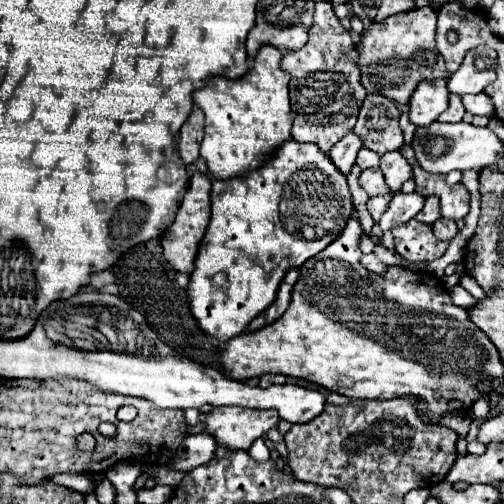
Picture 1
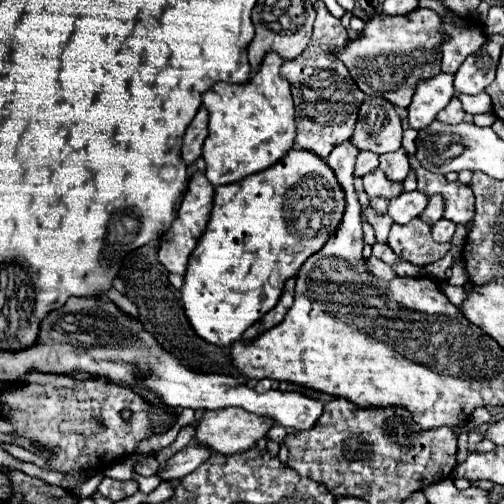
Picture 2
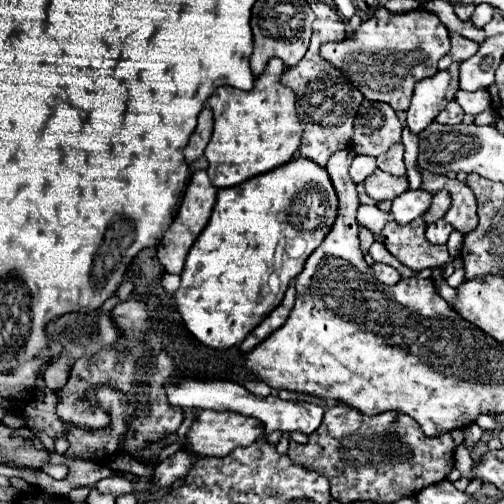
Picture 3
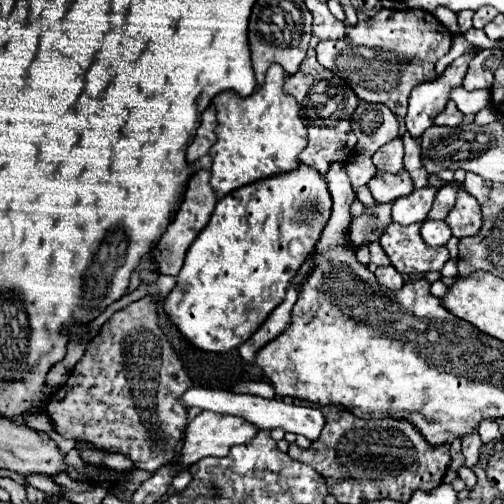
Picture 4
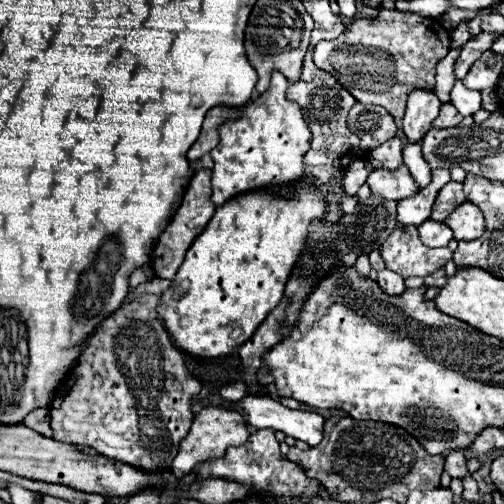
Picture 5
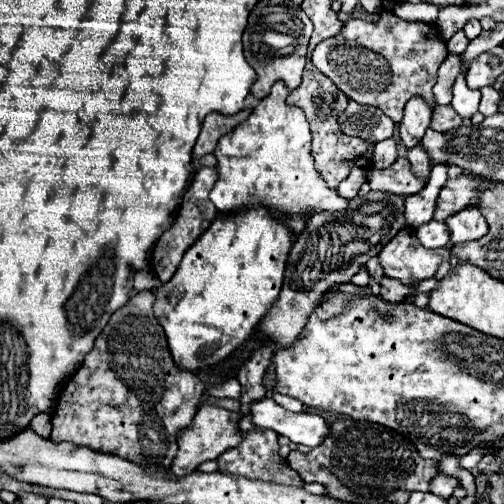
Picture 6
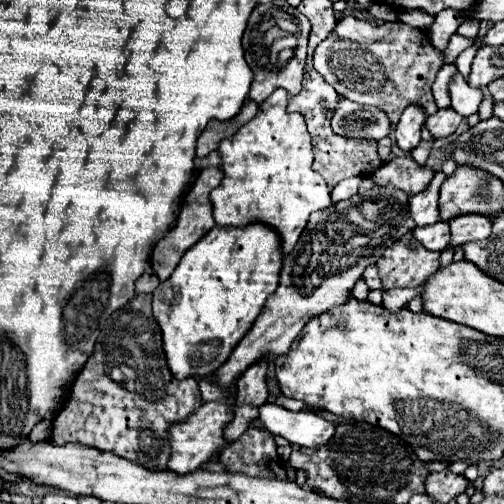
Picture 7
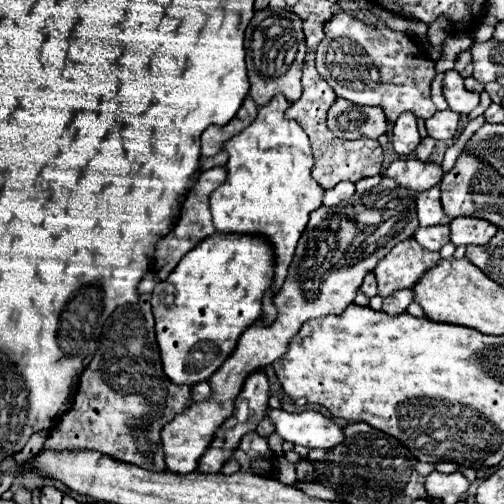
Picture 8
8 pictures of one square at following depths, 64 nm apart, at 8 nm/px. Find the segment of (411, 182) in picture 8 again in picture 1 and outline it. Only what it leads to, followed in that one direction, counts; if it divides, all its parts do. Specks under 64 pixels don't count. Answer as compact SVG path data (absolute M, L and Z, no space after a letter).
M380 168L362 170L358 180L360 180L360 186L366 190L368 196L380 196L380 194L388 194L390 192L390 188L384 182L384 176L382 176Z

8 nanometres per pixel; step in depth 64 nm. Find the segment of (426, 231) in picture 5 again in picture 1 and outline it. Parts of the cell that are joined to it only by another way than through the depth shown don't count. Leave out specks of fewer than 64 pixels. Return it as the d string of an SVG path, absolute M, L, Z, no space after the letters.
M438 218L438 220L432 224L432 230L434 230L434 236L436 236L438 240L448 240L448 242L458 234L456 222L454 222L454 220L448 220L448 218Z

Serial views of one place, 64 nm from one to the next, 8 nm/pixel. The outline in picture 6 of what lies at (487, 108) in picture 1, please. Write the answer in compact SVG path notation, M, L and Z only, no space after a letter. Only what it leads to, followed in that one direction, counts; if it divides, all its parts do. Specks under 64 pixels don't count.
M460 74L454 82L454 98L452 98L452 108L462 116L462 118L470 118L478 112L478 104L480 104L480 90L470 90L466 86L464 76Z

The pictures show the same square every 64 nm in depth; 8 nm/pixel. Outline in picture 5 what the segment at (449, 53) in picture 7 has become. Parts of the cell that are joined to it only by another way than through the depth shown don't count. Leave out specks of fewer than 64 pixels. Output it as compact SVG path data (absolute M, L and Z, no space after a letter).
M464 20L462 24L456 26L456 30L452 32L452 48L456 46L464 46L470 40L470 30L468 30L468 20Z

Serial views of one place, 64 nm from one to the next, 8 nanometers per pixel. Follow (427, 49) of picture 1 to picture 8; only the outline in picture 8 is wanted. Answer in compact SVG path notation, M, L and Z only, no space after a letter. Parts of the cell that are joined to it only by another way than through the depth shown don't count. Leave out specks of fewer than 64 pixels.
M342 10L336 12L332 20L328 22L326 36L318 44L318 50L316 50L316 70L334 88L336 96L350 100L354 104L360 104L360 106L380 106L390 122L396 122L398 116L404 112L416 112L416 116L422 120L434 116L436 106L430 100L430 84L436 76L434 66L436 62L428 58L426 50L422 48L422 44L414 40L412 34L396 32L390 28L368 26Z

